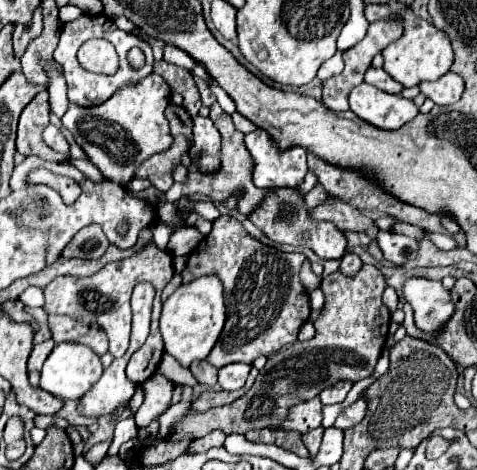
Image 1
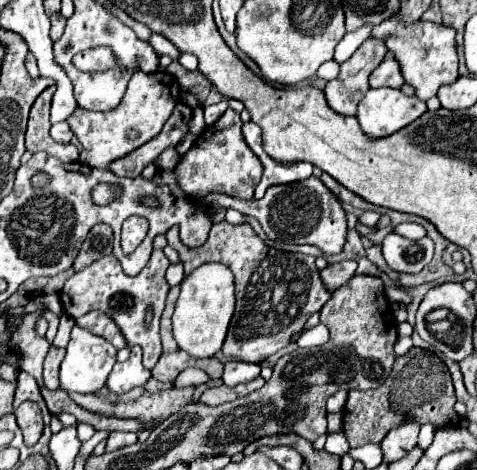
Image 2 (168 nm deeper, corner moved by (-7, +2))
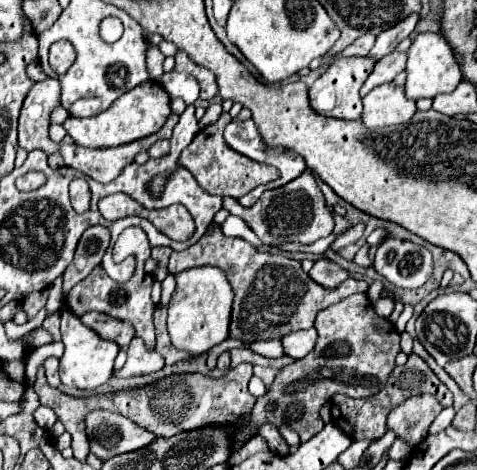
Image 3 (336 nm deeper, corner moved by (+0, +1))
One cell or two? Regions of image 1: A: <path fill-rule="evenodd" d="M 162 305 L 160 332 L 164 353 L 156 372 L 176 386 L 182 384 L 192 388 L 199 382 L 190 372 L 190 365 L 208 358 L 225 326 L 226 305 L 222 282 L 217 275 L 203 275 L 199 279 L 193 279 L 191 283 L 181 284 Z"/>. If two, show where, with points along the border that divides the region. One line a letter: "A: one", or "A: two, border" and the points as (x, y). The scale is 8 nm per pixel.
A: two, border (164, 352), (170, 354), (181, 365), (189, 367)

